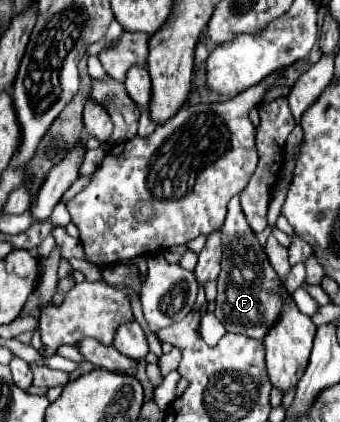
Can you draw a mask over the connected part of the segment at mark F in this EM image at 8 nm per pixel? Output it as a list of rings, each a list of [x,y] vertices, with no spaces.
[[[238,195],[228,203],[228,215],[222,225],[222,269],[216,279],[218,297],[216,297],[216,317],[230,333],[240,333],[252,339],[262,341],[266,333],[276,325],[284,307],[284,281],[272,269],[264,247],[250,229]]]

